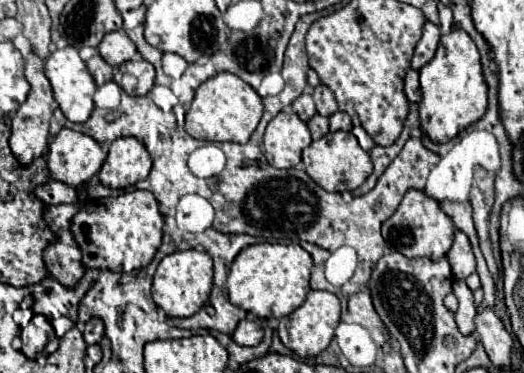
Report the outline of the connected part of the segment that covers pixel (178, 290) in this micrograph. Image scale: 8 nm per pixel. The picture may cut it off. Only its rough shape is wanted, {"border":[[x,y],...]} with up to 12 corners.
{"border":[[205,251],[167,255],[153,301],[167,317],[191,317],[209,299]]}

